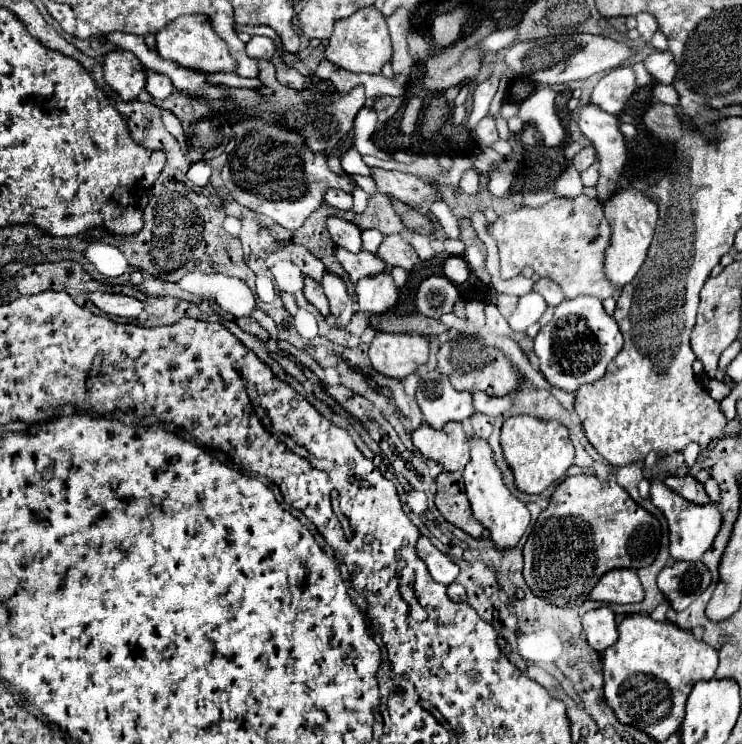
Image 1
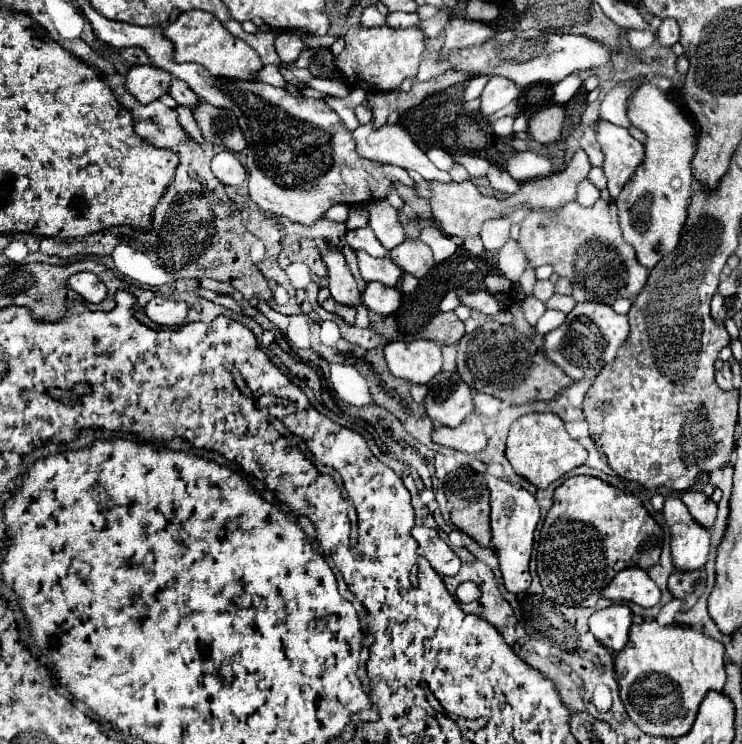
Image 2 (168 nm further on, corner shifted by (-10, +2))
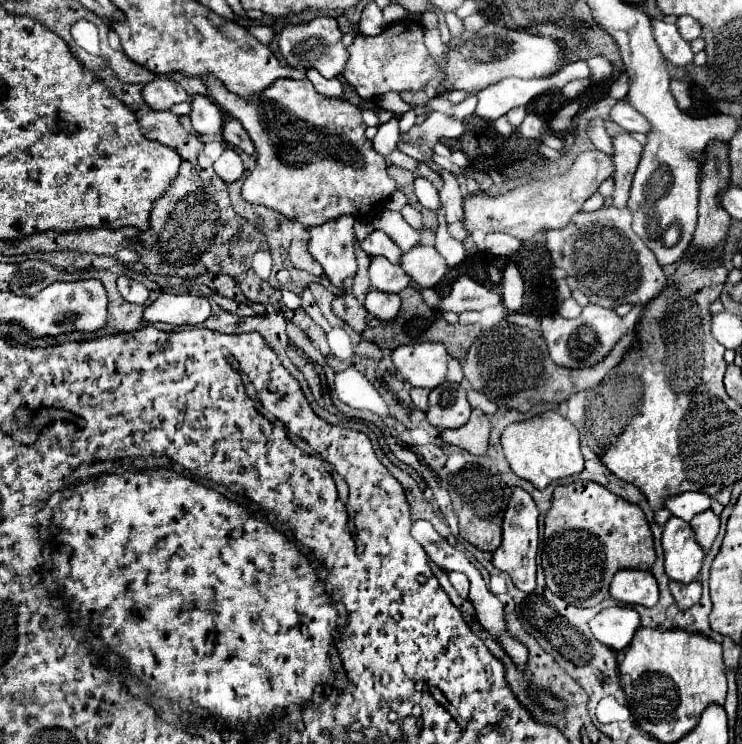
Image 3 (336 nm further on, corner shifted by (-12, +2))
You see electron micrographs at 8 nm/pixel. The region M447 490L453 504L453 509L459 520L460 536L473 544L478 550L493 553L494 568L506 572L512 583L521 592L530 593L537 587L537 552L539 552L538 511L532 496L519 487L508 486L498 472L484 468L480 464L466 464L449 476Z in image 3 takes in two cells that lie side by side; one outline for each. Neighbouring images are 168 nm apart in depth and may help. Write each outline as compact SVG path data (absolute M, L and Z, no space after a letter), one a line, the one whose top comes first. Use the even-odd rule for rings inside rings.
M466 464L462 470L449 476L447 490L459 520L460 536L480 551L496 551L501 546L502 523L513 487L508 486L504 478L490 468L480 464Z
M513 487L512 495L508 501L507 509L502 523L501 546L493 552L492 564L494 568L506 572L512 583L521 592L530 593L537 587L537 552L539 552L538 511L532 496L524 489Z

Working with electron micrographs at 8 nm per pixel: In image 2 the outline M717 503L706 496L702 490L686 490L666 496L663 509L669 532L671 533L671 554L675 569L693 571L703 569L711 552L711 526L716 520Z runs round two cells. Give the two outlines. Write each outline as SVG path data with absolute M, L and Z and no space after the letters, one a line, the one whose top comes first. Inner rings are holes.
M686 490L680 492L682 503L686 504L691 516L702 527L709 527L714 524L716 520L716 514L718 512L717 503L712 501L711 497L706 496L702 490Z
M680 494L666 496L663 509L671 533L671 554L675 569L703 569L711 552L712 531L702 527L682 503Z

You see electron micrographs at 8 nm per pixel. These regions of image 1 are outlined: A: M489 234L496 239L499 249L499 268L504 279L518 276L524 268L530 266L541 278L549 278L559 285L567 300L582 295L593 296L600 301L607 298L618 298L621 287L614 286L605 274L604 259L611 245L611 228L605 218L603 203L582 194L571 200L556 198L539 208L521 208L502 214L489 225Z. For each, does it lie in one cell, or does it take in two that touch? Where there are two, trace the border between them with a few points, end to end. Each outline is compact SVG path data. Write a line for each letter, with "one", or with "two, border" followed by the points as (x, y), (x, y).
A: one

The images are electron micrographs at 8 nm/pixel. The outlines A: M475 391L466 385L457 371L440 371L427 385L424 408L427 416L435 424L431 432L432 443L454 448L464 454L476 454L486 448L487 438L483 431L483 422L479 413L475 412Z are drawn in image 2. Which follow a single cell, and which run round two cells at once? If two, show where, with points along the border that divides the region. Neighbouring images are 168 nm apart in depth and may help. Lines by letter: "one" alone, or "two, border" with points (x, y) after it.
A: two, border (474, 411), (454, 427), (446, 425), (435, 427)

